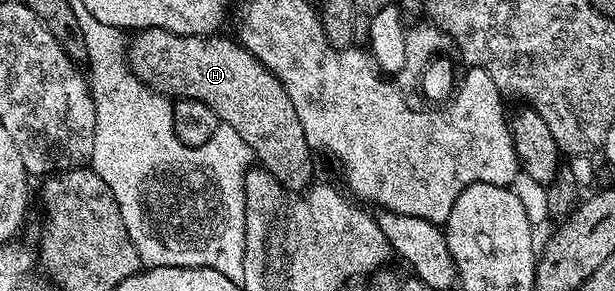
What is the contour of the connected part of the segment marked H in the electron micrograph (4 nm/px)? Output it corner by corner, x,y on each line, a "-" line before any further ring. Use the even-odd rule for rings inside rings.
146,28
138,31
137,36
128,41
127,55
129,69
154,92
160,92
170,98
183,100
201,100
221,122
239,130
239,138
247,142
249,151
259,161
260,167
267,169
271,175
289,192
298,194
314,183
313,159
315,153
310,148
303,134
303,122
287,98
283,82
263,62
259,62
236,39
228,40
225,34
212,36
180,36
167,30

